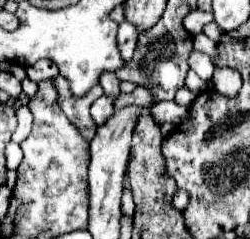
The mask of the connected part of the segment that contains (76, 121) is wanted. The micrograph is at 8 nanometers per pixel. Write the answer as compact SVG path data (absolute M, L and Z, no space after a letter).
M53 77L53 85L55 85L55 89L57 89L57 93L59 93L59 97L57 97L57 103L59 103L59 107L63 109L63 113L67 115L67 119L79 129L79 133L87 139L87 137L93 137L93 131L95 131L95 121L91 119L91 115L89 115L89 107L91 107L91 103L99 97L99 93L103 93L101 91L101 85L97 85L85 99L75 99L75 97L71 97L71 93L67 93L67 81L63 81L63 77Z

